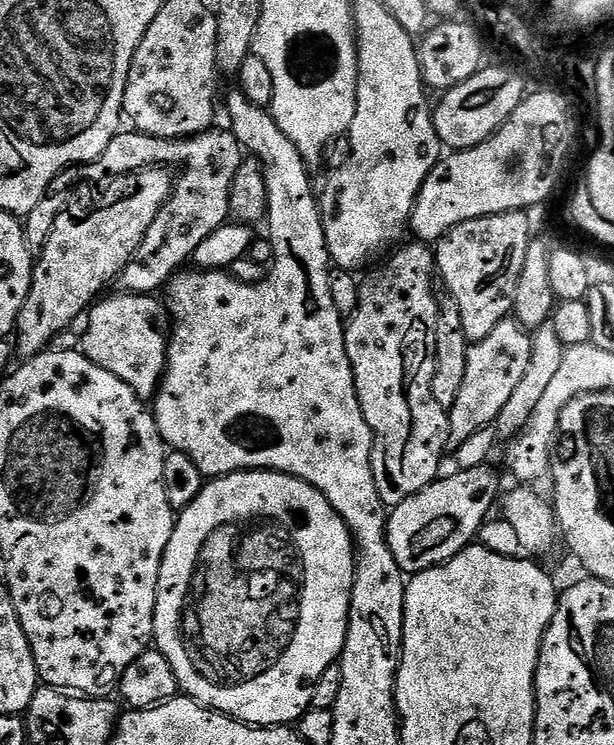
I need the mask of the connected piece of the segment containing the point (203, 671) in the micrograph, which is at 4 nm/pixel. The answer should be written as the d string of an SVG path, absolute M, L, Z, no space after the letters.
M263 470L231 472L228 476L209 479L198 498L194 498L194 502L179 513L162 558L152 631L155 651L161 652L166 662L170 662L170 670L174 670L174 678L178 678L180 692L198 701L203 708L211 708L213 712L221 712L223 716L257 728L295 725L312 707L316 683L322 674L326 674L326 666L337 663L344 652L357 559L353 533L349 532L334 506L330 506L328 499L314 486L284 472Z

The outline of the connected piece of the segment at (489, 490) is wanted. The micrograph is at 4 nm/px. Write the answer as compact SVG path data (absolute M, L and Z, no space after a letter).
M485 466L453 471L453 476L437 478L433 484L391 509L386 529L388 545L405 573L425 572L445 564L479 537L481 526L489 519L491 512L488 511L497 507L502 492L499 478L490 469Z

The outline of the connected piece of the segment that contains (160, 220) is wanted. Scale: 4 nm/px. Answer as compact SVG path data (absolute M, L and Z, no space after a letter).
M216 126L209 131L201 132L199 136L189 136L183 140L160 140L156 136L135 130L117 132L110 142L110 146L106 146L106 150L97 160L92 160L89 164L78 164L65 168L56 177L51 189L42 198L42 202L38 202L38 206L34 206L34 210L30 210L30 214L23 217L24 237L29 248L39 250L44 247L44 244L50 238L50 230L54 230L54 222L58 218L58 214L62 214L69 207L68 191L71 188L76 188L79 184L96 186L113 176L122 176L125 172L139 172L142 168L173 166L172 164L180 163L184 169L181 170L180 176L178 172L175 177L172 185L172 197L162 206L162 210L158 214L158 218L154 218L150 230L146 230L146 238L142 238L132 263L127 264L118 277L118 284L121 284L121 289L124 292L159 293L159 288L161 291L168 281L187 265L184 263L189 263L192 260L194 250L198 250L199 244L205 238L210 238L210 234L214 234L214 230L218 230L224 224L229 223L230 186L234 186L234 177L238 174L238 166L242 166L242 162L246 159L246 152L240 145L242 143L241 137L235 131L232 132L227 132L226 129Z

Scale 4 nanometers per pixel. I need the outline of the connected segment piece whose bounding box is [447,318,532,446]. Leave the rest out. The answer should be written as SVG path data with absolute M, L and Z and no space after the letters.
M515 318L498 322L494 331L486 338L468 345L466 358L466 375L462 381L462 390L458 390L458 399L454 406L447 409L448 439L459 446L480 428L495 425L502 406L510 402L510 394L522 382L526 369L530 367L532 357L532 337L529 329L524 328Z

